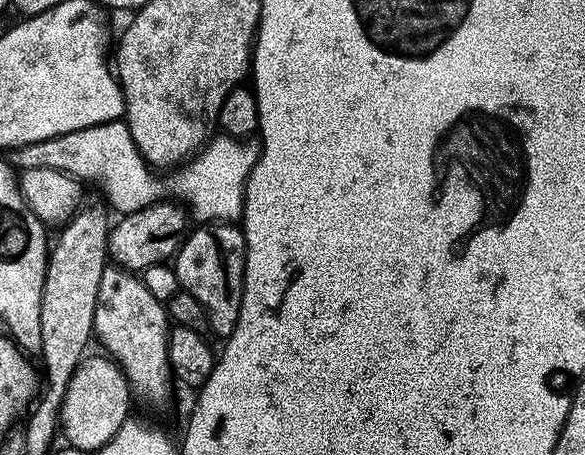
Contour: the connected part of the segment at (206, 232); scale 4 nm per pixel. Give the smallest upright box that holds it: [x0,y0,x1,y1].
[173,224,247,316]

